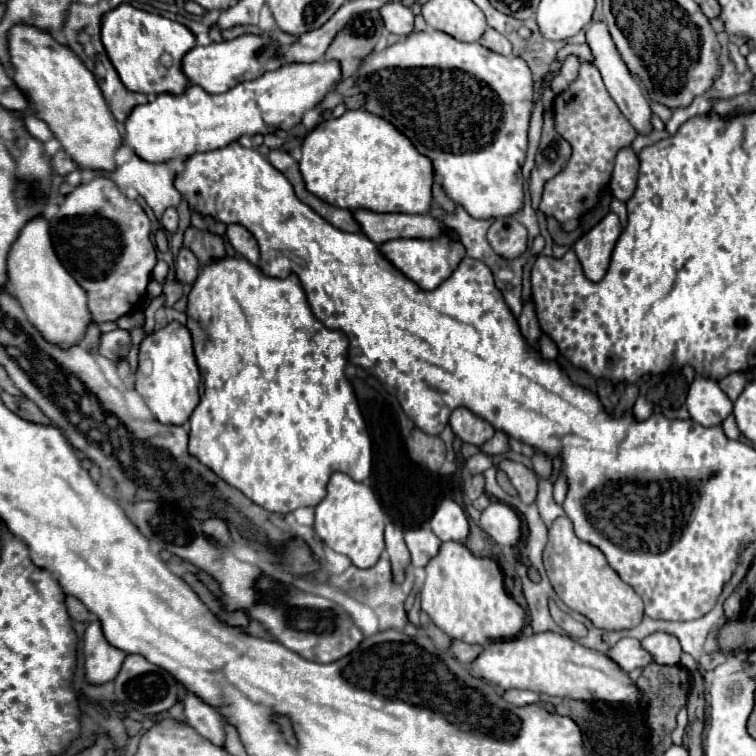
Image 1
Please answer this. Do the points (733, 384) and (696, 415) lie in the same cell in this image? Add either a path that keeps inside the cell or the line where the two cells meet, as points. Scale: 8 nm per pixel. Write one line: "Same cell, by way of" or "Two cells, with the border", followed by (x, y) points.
Two cells, with the border (718, 382), (719, 387), (725, 392), (725, 395), (727, 395), (727, 397), (729, 397), (729, 399), (733, 402)

